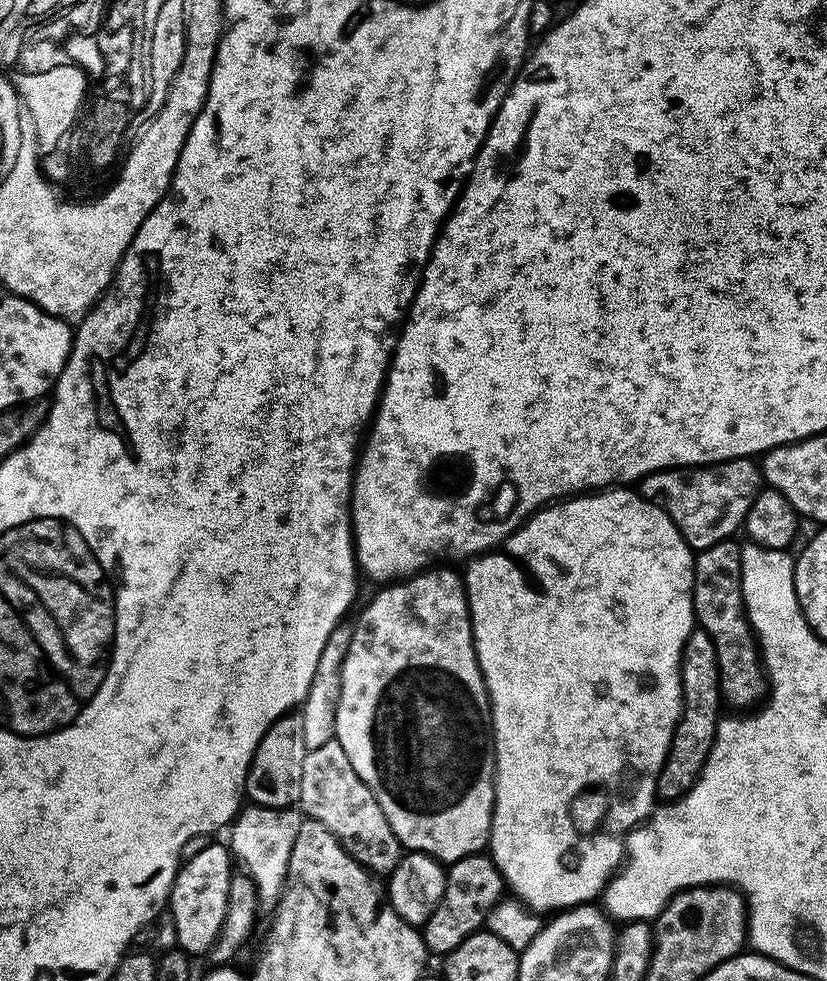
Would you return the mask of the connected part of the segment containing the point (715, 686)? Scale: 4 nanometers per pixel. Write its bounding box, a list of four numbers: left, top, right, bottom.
[656,626,722,802]

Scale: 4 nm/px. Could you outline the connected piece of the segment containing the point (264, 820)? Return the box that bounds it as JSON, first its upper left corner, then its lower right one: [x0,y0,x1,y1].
[230,806,301,909]

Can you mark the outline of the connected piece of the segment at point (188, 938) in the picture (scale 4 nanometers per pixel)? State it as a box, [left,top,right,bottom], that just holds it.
[170,842,234,954]

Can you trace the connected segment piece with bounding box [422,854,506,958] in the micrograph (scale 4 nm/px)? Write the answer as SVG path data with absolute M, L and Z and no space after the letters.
M477 854L461 860L451 861L446 872L448 881L442 894L442 902L430 914L430 918L422 926L424 947L437 958L443 958L454 951L460 943L468 940L485 927L488 911L499 903L506 892L506 885L498 866L491 855Z

